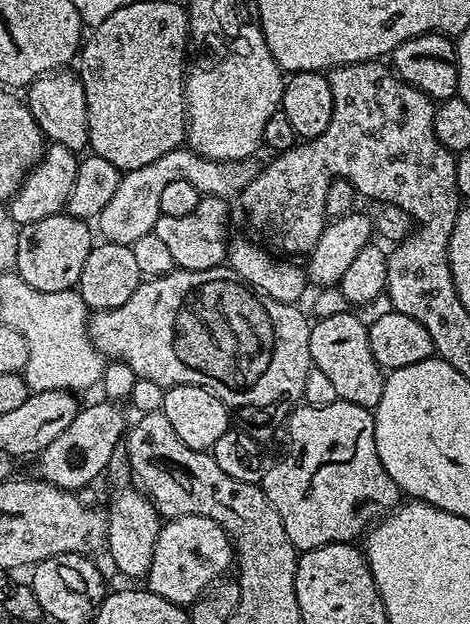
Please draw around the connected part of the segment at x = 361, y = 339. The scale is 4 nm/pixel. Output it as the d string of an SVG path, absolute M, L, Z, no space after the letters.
M349 310L341 311L335 315L324 315L311 326L310 329L310 362L313 370L318 371L330 382L330 387L337 398L348 401L352 405L375 408L380 401L380 393L384 393L386 375L380 365L376 363L376 357L372 357L372 345L368 345L367 324L361 318L350 315Z

